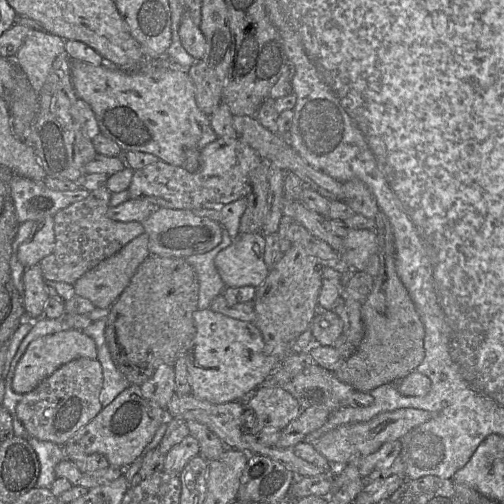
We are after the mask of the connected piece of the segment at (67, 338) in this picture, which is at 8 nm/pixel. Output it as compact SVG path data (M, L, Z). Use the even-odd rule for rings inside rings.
M70 329L38 337L28 345L23 356L17 362L11 381L11 388L17 394L27 394L62 365L78 358L97 358L97 349L94 341L81 330Z

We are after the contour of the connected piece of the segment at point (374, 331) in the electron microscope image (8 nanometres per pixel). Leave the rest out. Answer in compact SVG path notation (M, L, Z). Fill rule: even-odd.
M382 211L375 217L374 229L378 236L380 262L373 288L361 308L364 336L357 350L340 369L333 372L340 381L363 392L370 392L415 371L425 358L425 342L428 340L433 340L439 352L450 352L450 342L441 318L420 316L397 274L393 232Z

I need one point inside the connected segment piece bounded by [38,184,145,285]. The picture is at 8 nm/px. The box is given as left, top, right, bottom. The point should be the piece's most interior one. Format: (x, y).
(84, 236)

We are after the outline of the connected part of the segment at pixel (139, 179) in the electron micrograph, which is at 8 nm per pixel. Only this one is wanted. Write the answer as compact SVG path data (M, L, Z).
M162 160L134 170L127 190L129 198L144 198L156 207L193 210L204 205L199 177L196 172L191 173L182 166L170 165Z

